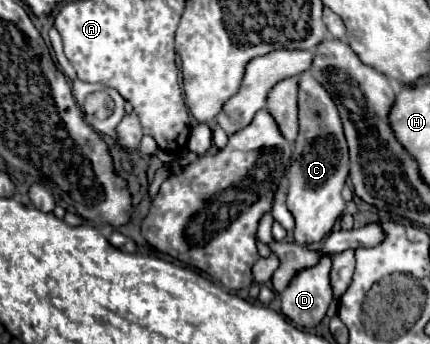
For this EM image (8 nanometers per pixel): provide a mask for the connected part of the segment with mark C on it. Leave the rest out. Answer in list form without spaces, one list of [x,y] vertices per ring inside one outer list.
[[[311,72],[299,76],[299,136],[291,160],[285,204],[297,222],[295,242],[315,244],[333,230],[337,218],[341,218],[345,210],[341,190],[349,174],[349,154],[339,112],[327,90],[311,76]]]

